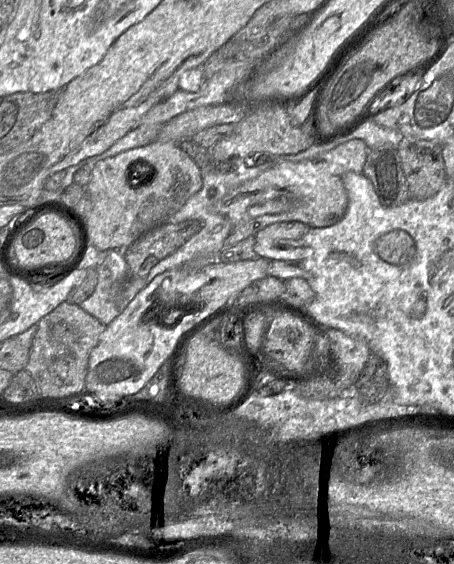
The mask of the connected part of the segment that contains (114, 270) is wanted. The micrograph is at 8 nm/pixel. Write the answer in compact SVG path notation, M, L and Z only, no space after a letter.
M107 251L107 257L96 267L98 283L95 291L79 305L104 325L120 315L147 285L146 278L132 275L123 251Z

